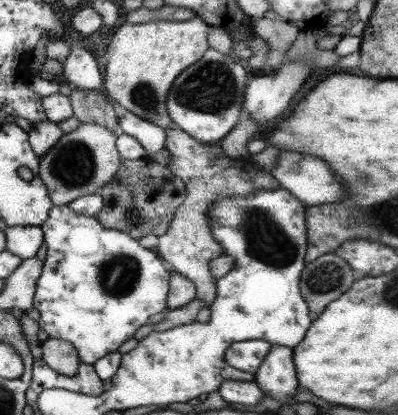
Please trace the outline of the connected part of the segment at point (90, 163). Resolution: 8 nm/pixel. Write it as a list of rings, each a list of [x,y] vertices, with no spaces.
[[[79,123],[74,131],[64,134],[39,160],[38,176],[47,189],[52,206],[67,205],[81,195],[96,193],[113,177],[121,163],[115,146],[116,133],[95,123]]]

